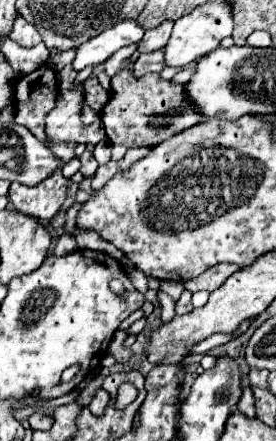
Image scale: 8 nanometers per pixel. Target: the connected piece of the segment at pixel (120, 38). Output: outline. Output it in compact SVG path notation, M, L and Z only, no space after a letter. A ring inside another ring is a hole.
M137 19L135 21L119 21L117 25L103 31L101 35L89 39L87 43L83 43L77 49L73 69L81 71L87 65L95 67L95 65L107 61L117 49L131 45L131 43L139 43L143 35L145 35L145 29L139 25Z

